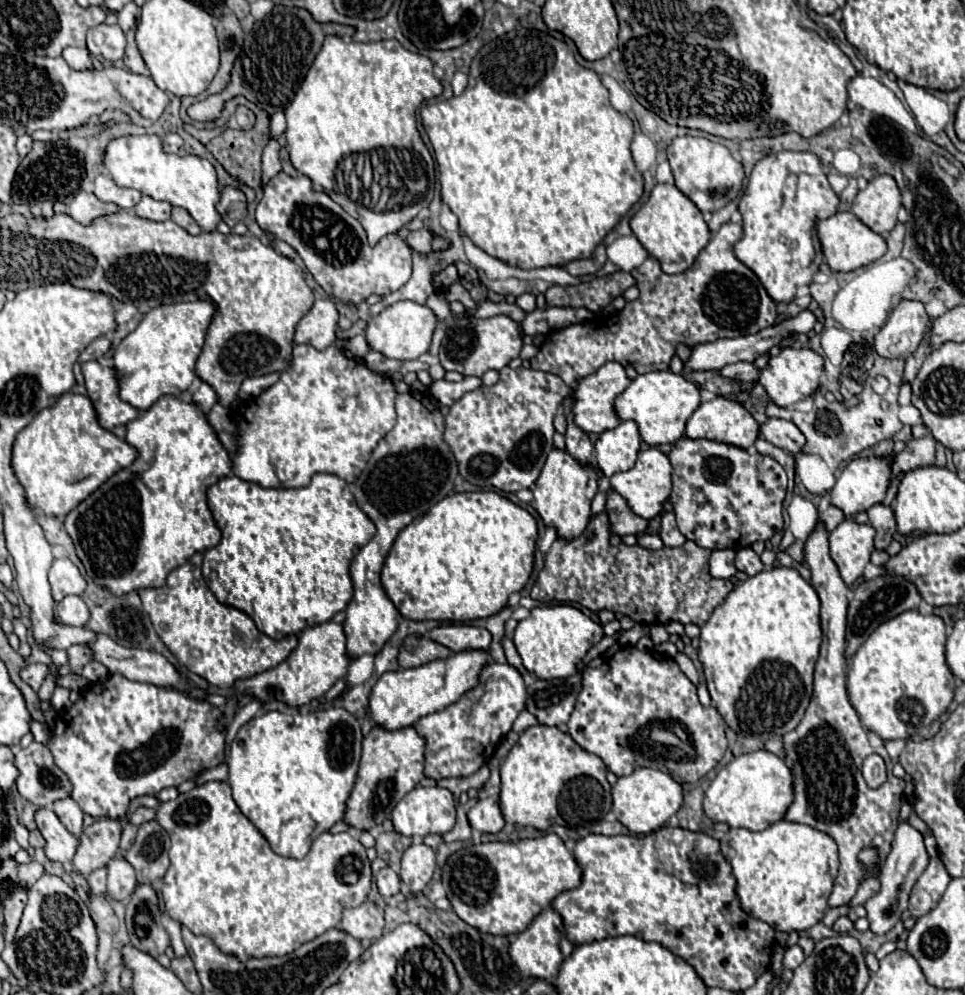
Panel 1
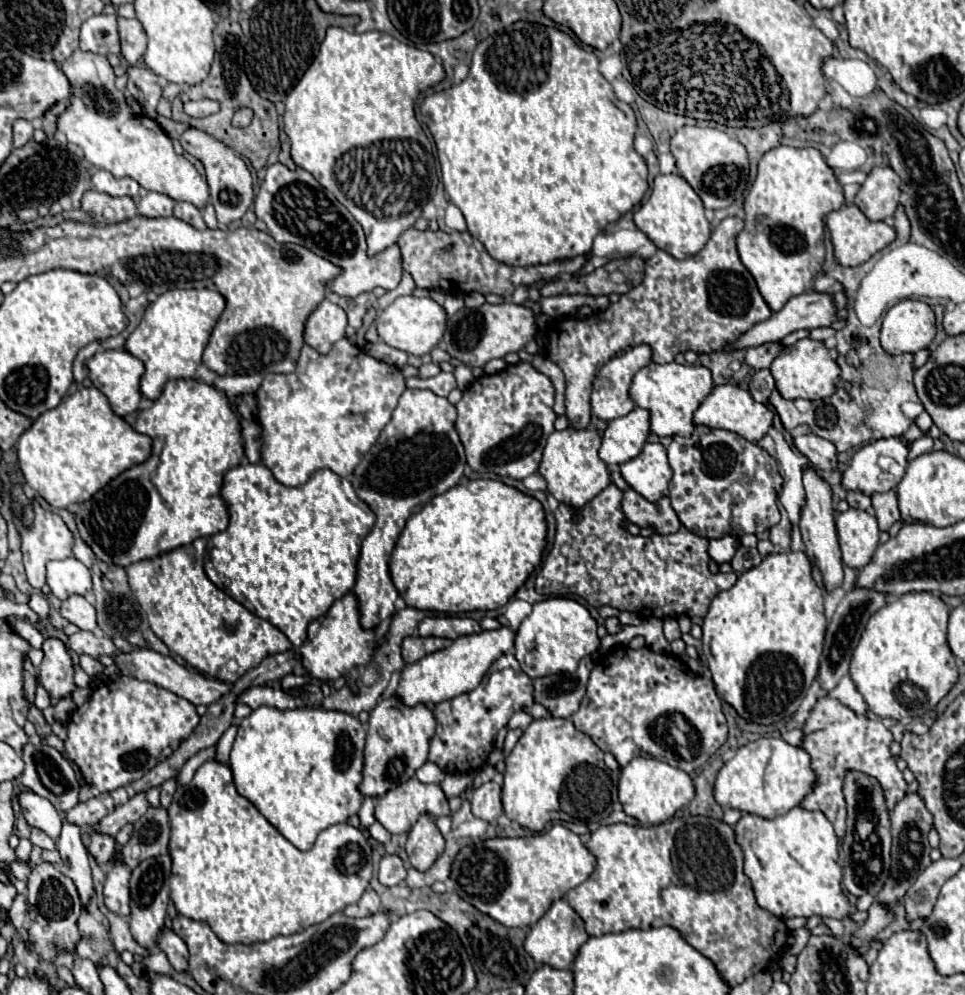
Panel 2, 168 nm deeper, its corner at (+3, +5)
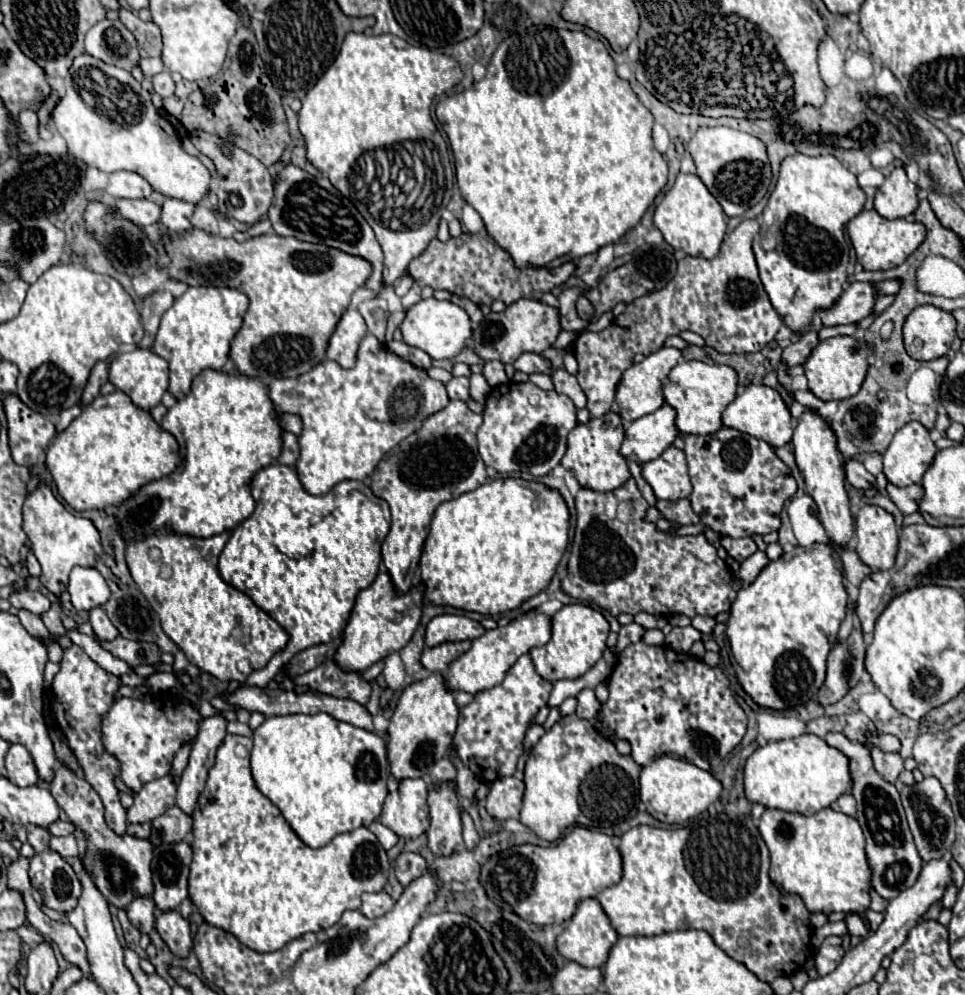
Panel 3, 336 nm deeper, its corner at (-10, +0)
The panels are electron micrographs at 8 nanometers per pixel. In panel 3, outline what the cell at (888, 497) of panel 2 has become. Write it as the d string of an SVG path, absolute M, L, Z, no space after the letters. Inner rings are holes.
M888 483L886 491L888 491L890 499L894 501L894 505L900 509L900 513L902 513L904 517L918 511L918 503L920 503L920 499L922 499L922 487L920 487L920 485L896 487L896 485Z

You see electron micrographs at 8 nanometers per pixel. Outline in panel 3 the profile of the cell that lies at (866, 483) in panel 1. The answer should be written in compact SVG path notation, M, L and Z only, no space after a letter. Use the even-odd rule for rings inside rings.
M922 423L904 425L892 439L890 447L882 455L884 475L896 487L908 487L920 483L924 471L930 467L936 447Z

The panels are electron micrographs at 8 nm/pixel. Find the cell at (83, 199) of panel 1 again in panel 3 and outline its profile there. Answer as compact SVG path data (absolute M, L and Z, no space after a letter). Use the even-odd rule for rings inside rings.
M116 199L114 213L140 227L148 227L160 219L160 207L148 199Z

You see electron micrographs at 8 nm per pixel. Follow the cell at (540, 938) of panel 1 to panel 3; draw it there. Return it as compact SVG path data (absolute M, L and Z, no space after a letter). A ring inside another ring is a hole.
M584 899L584 901L578 903L576 913L566 923L564 931L556 937L556 949L560 951L560 955L564 955L564 959L576 961L582 967L602 967L608 959L610 947L616 941L618 941L618 935L612 929L612 925L610 925L606 913L602 911L600 903L596 899Z

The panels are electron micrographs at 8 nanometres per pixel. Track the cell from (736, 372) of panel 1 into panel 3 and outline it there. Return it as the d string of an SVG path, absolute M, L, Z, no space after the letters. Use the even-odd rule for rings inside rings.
M814 331L810 333L804 333L796 343L788 345L784 351L782 351L782 363L790 369L790 367L796 367L796 365L802 365L804 359L810 355L810 351L818 345L818 335Z

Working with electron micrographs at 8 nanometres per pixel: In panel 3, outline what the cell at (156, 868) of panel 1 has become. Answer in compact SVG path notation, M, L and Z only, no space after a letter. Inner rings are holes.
M174 805L164 815L152 821L152 835L148 841L154 847L158 847L160 843L180 843L188 839L190 829L192 829L192 817Z

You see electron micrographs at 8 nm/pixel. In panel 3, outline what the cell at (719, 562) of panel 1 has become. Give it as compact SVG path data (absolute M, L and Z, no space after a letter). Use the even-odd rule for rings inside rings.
M722 537L722 547L728 551L728 555L732 559L736 559L738 563L744 561L746 557L750 557L758 547L750 537L742 537L742 539L734 539L734 537Z

